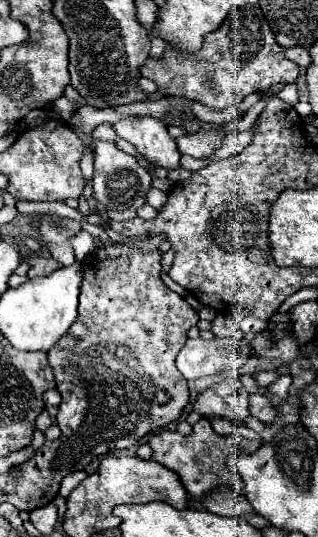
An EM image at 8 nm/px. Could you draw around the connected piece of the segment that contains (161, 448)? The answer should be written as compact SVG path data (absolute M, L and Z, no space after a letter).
M201 417L193 425L191 435L181 435L177 431L161 431L149 439L149 447L153 449L151 459L169 467L171 471L175 471L181 477L181 483L185 485L187 493L195 501L203 501L203 495L207 495L209 491L213 491L219 485L231 485L233 489L243 493L245 485L241 483L241 477L235 471L229 471L229 467L225 467L225 463L227 463L229 455L239 455L239 451L241 453L255 451L259 447L259 441L247 441L247 439L241 439L239 435L221 437L213 431L211 421Z

